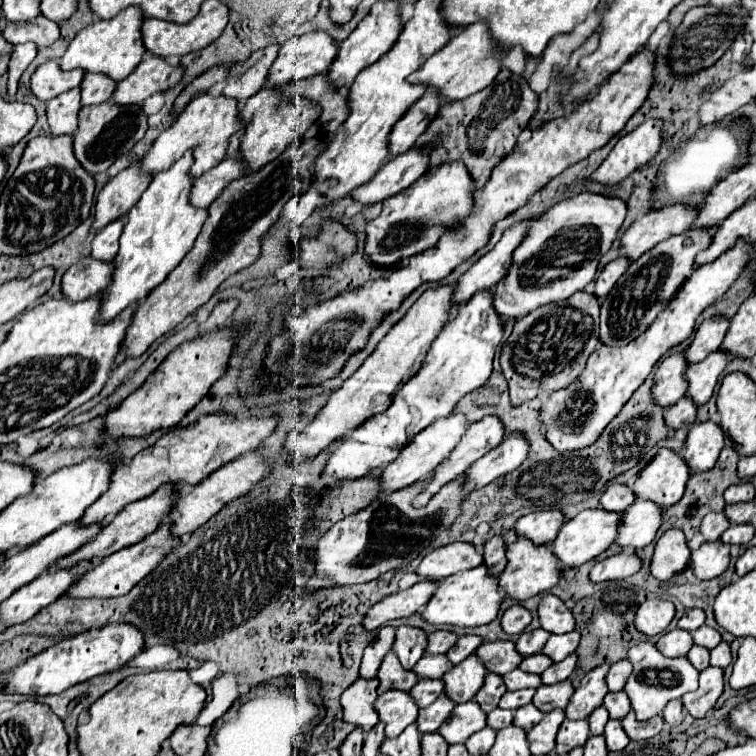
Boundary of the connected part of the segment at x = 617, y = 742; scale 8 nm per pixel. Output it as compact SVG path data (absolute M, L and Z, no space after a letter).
M608 720L606 730L604 730L604 738L606 738L606 748L612 750L612 752L626 748L628 742L630 742L618 720Z

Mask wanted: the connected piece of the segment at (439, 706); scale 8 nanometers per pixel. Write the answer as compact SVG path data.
M442 694L434 704L430 704L428 708L422 708L416 718L416 726L418 726L420 734L436 732L440 728L440 724L450 716L450 710L454 710L454 706L456 704Z

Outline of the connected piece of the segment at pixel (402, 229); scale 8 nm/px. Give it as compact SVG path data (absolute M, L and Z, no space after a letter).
M462 162L430 168L422 178L400 194L382 202L382 212L366 224L366 262L378 268L392 268L398 262L432 248L438 238L474 206L474 180Z

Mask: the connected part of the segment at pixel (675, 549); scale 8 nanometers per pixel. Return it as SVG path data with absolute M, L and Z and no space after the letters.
M678 528L666 530L654 546L650 572L656 580L670 580L674 574L686 570L690 564L690 550L684 534Z

